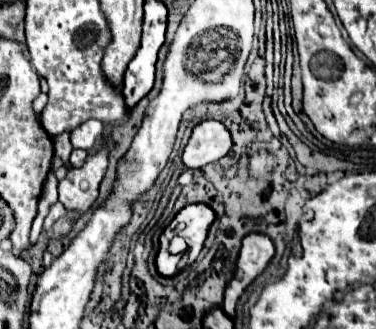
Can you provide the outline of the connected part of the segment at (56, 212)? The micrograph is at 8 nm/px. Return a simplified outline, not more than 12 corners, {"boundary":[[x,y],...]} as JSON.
{"boundary":[[61,202],[49,208],[45,218],[45,230],[53,226],[57,218],[65,216],[65,206]]}

